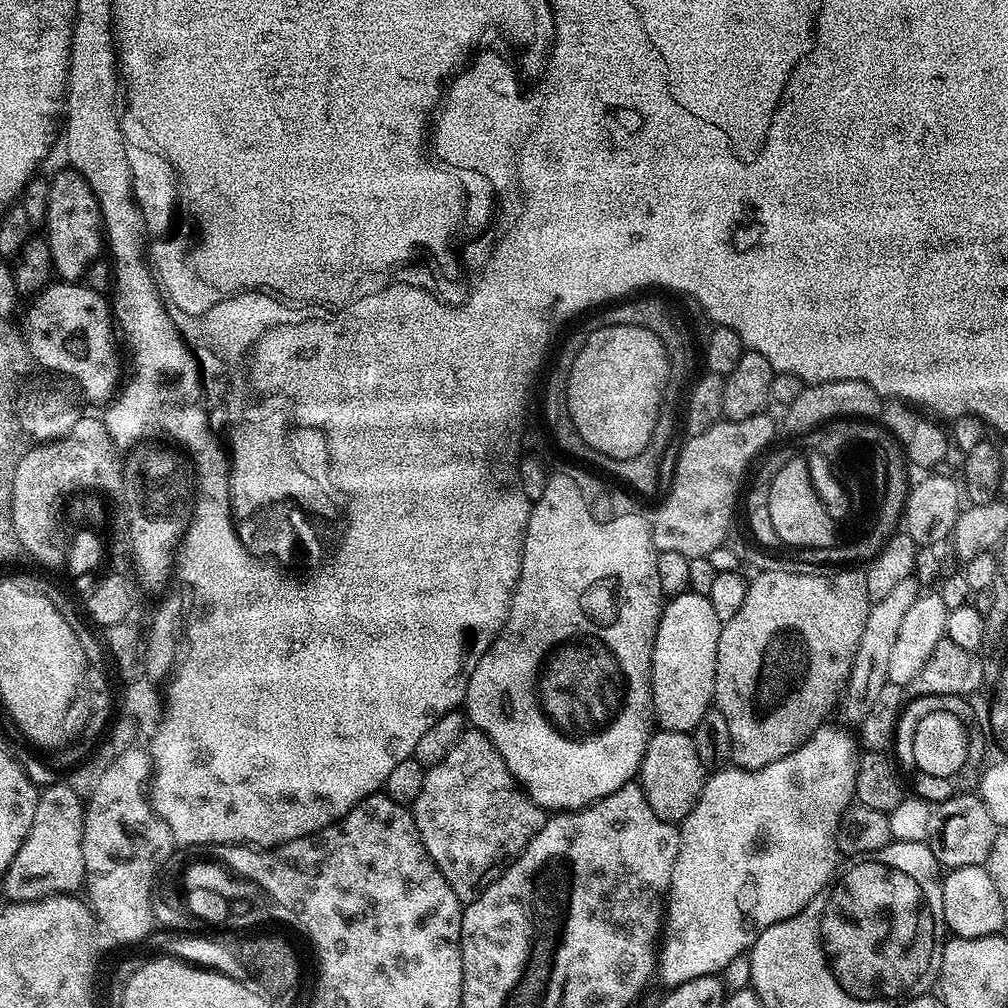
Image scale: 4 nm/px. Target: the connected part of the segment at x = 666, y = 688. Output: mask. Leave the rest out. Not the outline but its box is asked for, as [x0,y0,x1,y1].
[652,590,721,733]

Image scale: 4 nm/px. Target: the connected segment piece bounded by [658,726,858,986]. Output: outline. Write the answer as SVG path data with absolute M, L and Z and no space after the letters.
M829 726L821 727L794 754L786 754L778 762L770 762L770 766L762 766L758 770L748 772L744 768L725 766L713 771L704 781L704 789L690 814L679 825L680 849L674 862L672 885L666 901L666 927L662 932L662 947L658 952L658 974L668 986L685 984L694 978L723 973L724 967L732 959L745 955L751 949L752 943L770 926L790 918L815 898L823 888L833 883L836 872L836 831L840 816L853 803L856 794L856 761L858 759L858 744L844 732L838 732Z

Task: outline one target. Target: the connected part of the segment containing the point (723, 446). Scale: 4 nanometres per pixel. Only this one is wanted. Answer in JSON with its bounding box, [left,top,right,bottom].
[651,411,777,558]

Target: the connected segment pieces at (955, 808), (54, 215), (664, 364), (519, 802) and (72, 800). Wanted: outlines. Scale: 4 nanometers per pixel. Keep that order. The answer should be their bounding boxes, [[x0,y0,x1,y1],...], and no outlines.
[[926,794,998,870],[43,166,102,282],[568,324,668,460],[410,730,546,905],[2,782,85,904]]

